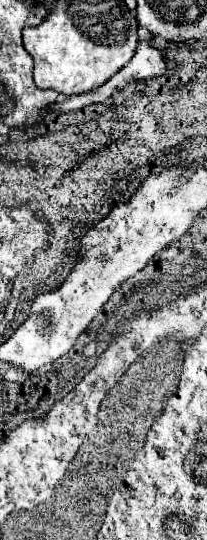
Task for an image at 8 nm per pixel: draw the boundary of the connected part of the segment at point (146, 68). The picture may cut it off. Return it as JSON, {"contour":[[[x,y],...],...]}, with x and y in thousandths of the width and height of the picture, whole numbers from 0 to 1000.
{"contour":[[[671,76],[671,87],[643,109],[585,131],[565,131],[565,139],[546,139],[546,146],[527,146],[498,161],[459,161],[449,169],[420,169],[411,176],[353,176],[353,180],[324,180],[314,187],[275,187],[237,198],[237,206],[333,209],[333,206],[449,194],[449,191],[488,191],[633,150],[691,150],[691,146],[768,143],[787,135],[797,135],[787,98],[729,87],[710,76]]]}

